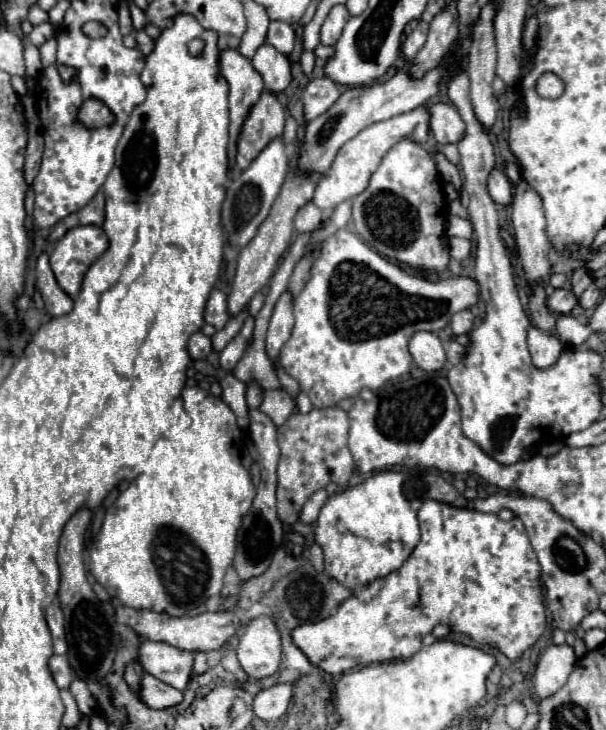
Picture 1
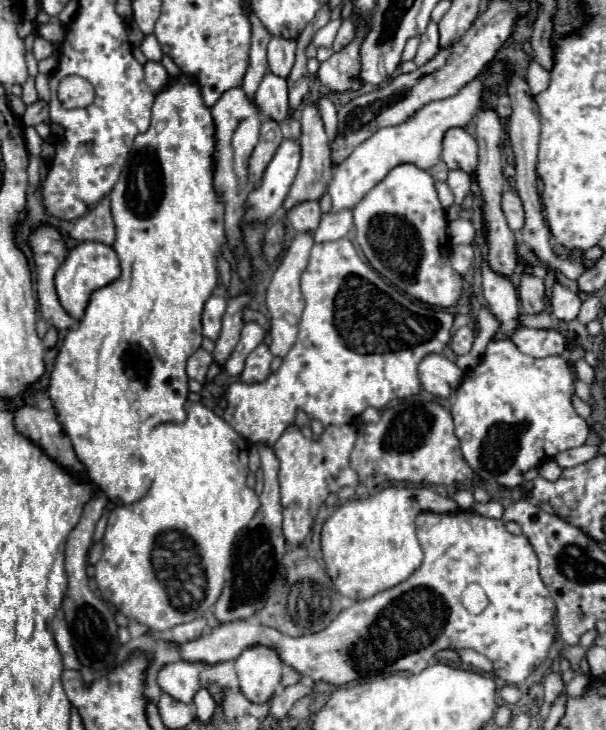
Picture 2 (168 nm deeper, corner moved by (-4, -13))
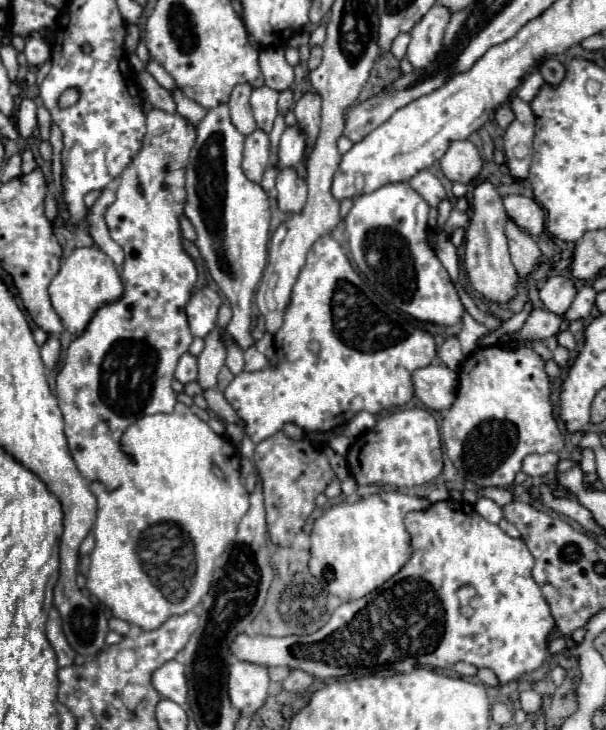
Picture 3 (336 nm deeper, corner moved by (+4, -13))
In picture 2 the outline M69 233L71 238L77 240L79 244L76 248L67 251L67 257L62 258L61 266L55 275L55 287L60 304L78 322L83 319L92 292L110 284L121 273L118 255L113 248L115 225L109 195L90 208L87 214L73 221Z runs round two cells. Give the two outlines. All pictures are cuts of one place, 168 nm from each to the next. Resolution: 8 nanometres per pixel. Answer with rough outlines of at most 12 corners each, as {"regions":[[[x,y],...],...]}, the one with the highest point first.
{"regions":[[[109,195],[72,222],[77,242],[113,245],[115,225]],[[79,242],[56,271],[60,304],[80,321],[92,292],[116,280],[113,245]]]}

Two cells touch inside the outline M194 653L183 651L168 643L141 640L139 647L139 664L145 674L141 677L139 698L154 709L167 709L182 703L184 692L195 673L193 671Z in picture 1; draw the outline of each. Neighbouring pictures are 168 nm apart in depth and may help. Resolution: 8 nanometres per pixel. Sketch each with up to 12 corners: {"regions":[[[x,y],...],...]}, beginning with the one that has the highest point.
{"regions":[[[141,640],[144,672],[185,692],[195,676],[191,651]],[[145,672],[139,698],[160,710],[182,703],[184,692]]]}

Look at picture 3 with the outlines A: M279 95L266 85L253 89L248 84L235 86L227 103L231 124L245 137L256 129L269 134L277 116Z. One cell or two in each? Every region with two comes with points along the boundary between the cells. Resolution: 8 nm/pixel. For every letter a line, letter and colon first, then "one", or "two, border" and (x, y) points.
A: two, border (253, 89), (250, 92), (249, 105), (257, 128)

